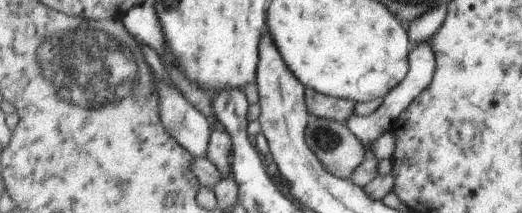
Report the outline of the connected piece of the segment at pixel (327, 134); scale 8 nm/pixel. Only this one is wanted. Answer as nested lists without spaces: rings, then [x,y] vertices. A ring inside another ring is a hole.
[[[311,115],[306,140],[324,162],[324,166],[340,178],[351,178],[368,156],[363,145],[344,122]]]

